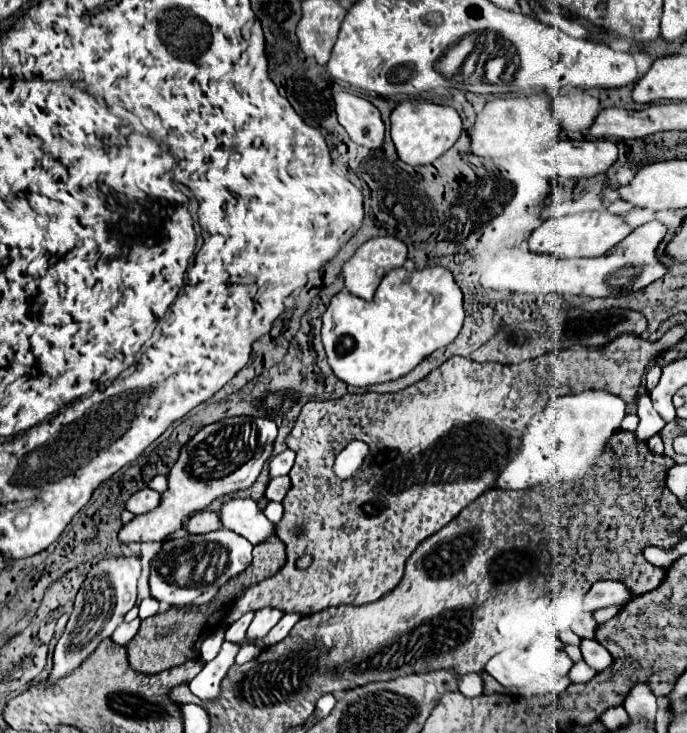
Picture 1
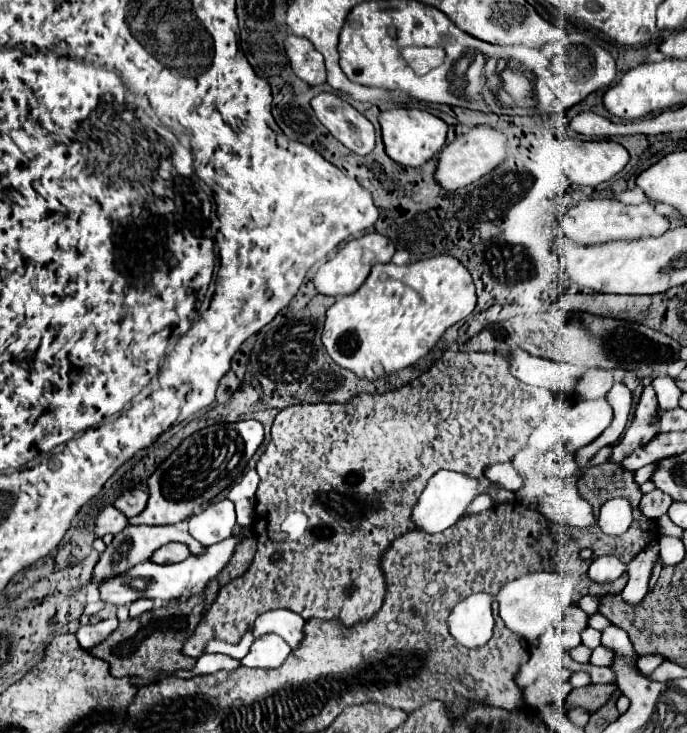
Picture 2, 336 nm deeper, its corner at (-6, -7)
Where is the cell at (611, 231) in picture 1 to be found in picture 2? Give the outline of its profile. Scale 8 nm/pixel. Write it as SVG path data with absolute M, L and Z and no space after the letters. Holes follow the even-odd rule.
M593 199L583 201L577 207L569 209L563 219L563 233L579 245L599 245L599 243L611 243L611 241L633 241L633 239L645 239L645 237L657 237L663 235L669 229L669 221L655 213L655 207L645 201L641 205L623 205L611 199Z

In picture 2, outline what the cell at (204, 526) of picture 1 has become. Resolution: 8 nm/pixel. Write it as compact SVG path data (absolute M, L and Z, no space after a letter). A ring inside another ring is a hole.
M167 543L167 545L159 547L153 553L151 561L155 561L155 563L177 563L177 561L187 559L187 555L189 555L187 545L183 545L183 543Z

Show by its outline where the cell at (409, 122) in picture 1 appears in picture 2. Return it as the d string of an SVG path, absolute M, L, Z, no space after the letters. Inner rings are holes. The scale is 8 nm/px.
M397 107L397 109L389 109L389 111L381 113L379 123L381 123L381 131L383 131L385 153L395 163L405 165L405 167L421 167L435 153L439 153L441 147L445 145L445 137L447 137L447 129L449 129L443 119L439 119L437 115L431 115L429 111L405 109L405 107Z

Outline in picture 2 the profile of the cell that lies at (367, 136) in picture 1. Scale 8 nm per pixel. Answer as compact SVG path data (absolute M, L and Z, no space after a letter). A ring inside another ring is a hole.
M319 93L313 97L317 119L329 129L329 133L339 139L347 149L357 155L367 155L375 147L375 127L373 123L353 109L335 93Z

